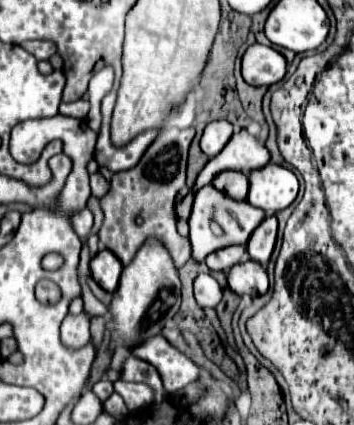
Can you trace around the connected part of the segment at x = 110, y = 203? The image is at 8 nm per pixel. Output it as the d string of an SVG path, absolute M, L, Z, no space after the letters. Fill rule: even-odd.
M169 126L159 132L155 142L131 170L113 174L108 193L100 199L104 220L99 230L99 242L105 248L109 248L121 260L123 266L127 266L133 260L135 252L149 236L157 236L167 246L177 268L181 268L189 260L191 256L189 238L177 232L173 218L173 204L177 192L185 186L187 150L193 136L195 128L181 130ZM137 216L143 218L141 226L135 224Z

